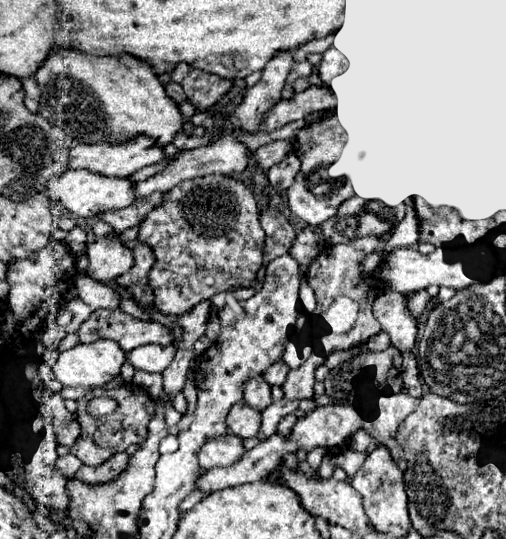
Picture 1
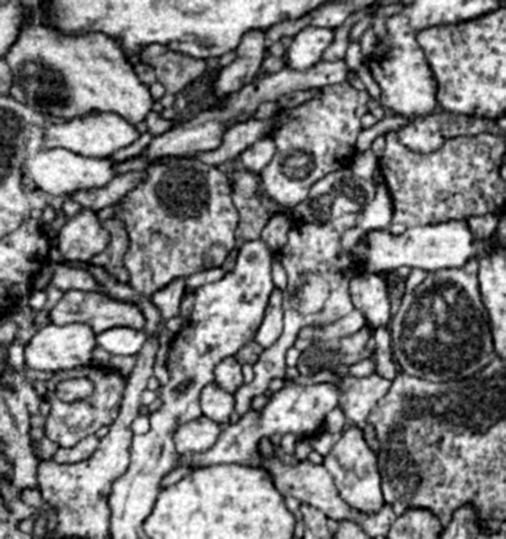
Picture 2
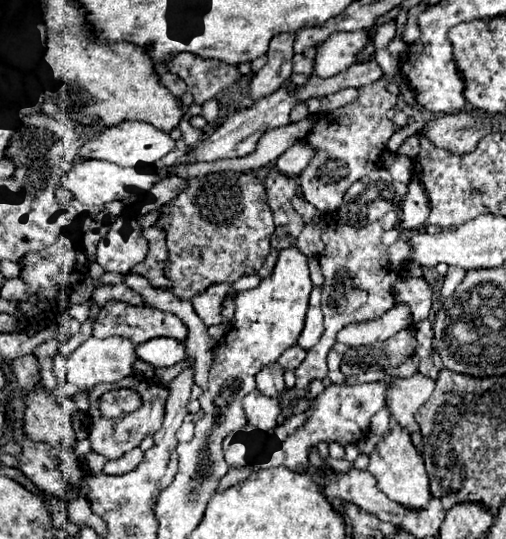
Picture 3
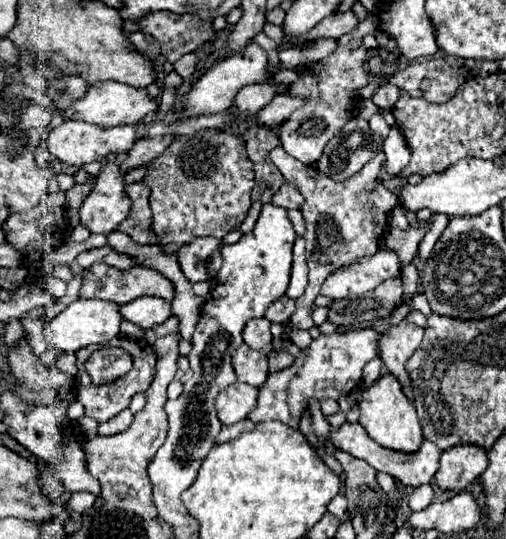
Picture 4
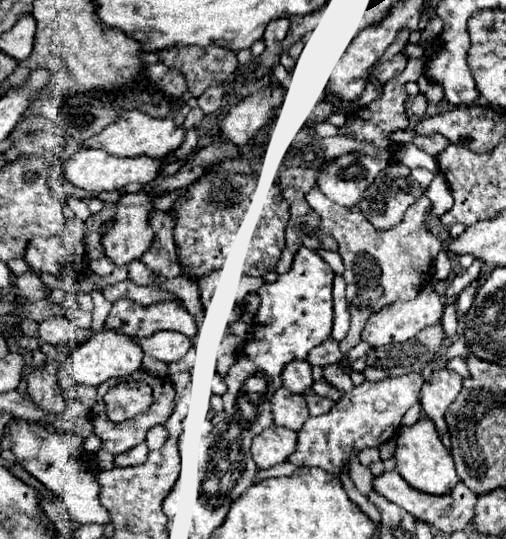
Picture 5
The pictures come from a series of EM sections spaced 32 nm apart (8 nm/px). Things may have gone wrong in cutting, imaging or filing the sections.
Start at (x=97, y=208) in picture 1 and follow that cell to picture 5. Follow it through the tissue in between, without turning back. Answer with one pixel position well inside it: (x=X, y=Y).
(x=94, y=170)

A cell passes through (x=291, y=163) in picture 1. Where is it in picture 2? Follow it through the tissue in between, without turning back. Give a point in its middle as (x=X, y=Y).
(x=257, y=157)

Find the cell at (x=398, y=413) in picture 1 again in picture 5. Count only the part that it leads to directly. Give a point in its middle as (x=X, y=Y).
(x=442, y=389)

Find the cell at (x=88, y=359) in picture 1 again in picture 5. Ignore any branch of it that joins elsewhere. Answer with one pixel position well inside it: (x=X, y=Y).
(x=109, y=355)

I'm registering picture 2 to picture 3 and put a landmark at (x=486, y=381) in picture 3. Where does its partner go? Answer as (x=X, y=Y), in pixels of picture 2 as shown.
(x=443, y=384)

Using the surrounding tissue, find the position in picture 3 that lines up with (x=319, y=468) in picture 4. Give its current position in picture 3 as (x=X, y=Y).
(x=325, y=515)

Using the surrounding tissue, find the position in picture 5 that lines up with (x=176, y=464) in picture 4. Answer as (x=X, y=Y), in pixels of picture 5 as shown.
(x=204, y=503)

